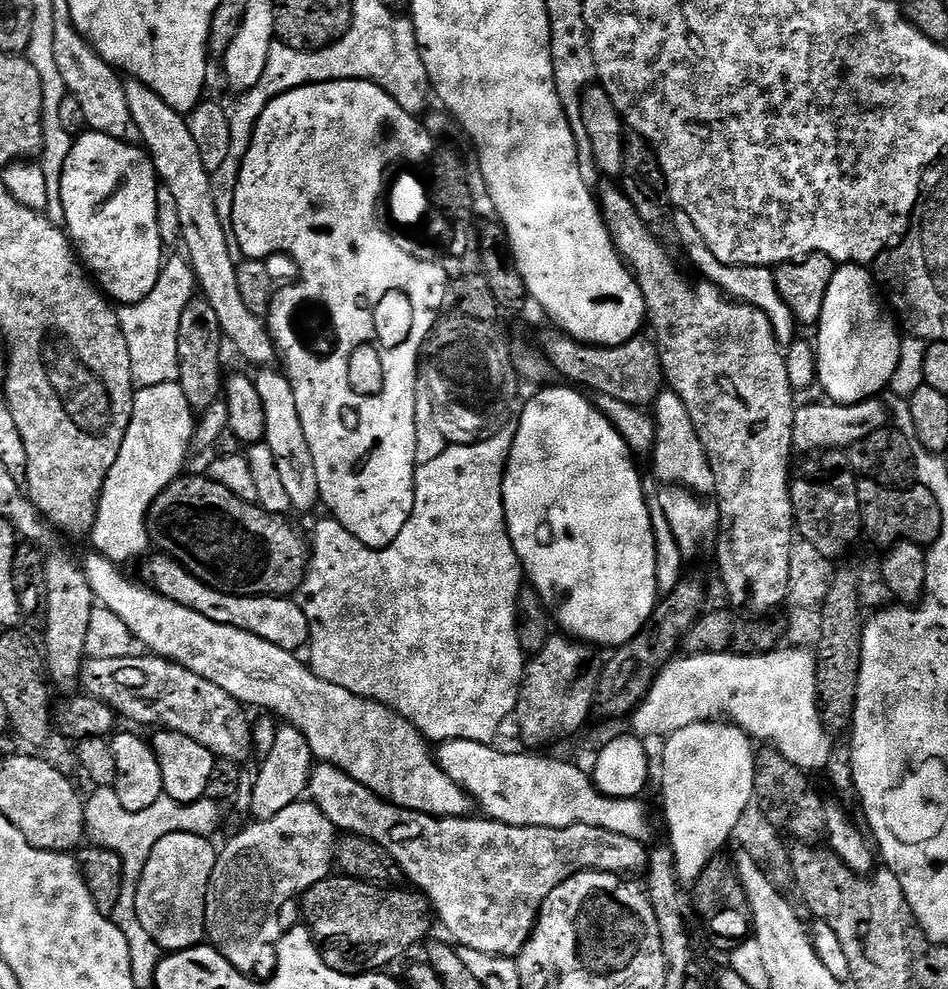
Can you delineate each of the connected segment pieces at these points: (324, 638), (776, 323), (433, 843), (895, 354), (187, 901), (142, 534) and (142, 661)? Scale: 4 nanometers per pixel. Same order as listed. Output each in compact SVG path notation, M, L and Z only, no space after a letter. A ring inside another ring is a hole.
M509 424L503 426L488 440L480 440L476 444L451 445L440 457L434 458L434 462L419 465L416 469L414 510L406 526L402 526L402 534L394 538L389 548L368 548L362 542L358 542L354 534L348 536L350 530L346 530L331 518L325 518L321 522L320 528L324 532L314 533L312 540L310 536L310 563L307 565L304 581L298 589L298 603L308 619L312 672L318 674L320 680L330 682L334 686L342 686L342 690L350 690L350 694L367 700L376 700L379 704L393 708L399 716L409 720L432 742L465 740L492 744L500 732L500 727L515 713L516 703L520 697L526 657L520 649L516 633L516 603L520 601L520 589L526 577L512 545L504 513L504 470L508 467L508 455L515 437L516 424Z
M679 210L673 211L670 216L670 224L674 232L676 228L676 236L680 239L680 244L684 247L685 254L696 263L697 270L704 275L701 277L707 283L716 285L724 293L725 297L762 310L762 314L766 314L766 318L770 318L774 334L781 345L787 346L792 343L797 335L798 325L796 319L792 316L790 306L786 306L786 302L782 302L782 294L778 294L776 274L771 267L737 266L718 262L718 258L714 258L714 254L710 254L702 234L698 234L694 222L690 222L690 218L684 212Z
M320 762L313 767L312 774L308 778L307 795L310 797L311 803L317 804L322 810L322 814L326 814L326 818L330 818L332 825L341 833L362 836L365 840L377 844L378 847L385 848L394 858L394 862L400 868L406 880L408 876L409 881L407 880L407 883L415 886L427 896L428 902L432 906L433 913L438 917L439 923L441 920L444 923L445 930L453 936L451 939L461 948L482 950L482 954L511 956L513 958L519 957L521 950L524 949L526 942L530 939L533 930L536 928L536 919L540 917L541 904L543 904L546 898L550 898L550 894L558 885L569 880L571 876L576 876L580 872L612 872L615 876L628 876L629 874L636 874L632 872L643 873L648 867L650 852L646 847L645 841L626 838L626 834L614 834L610 830L602 830L598 826L582 826L581 824L575 824L569 828L539 828L538 826L515 828L509 824L503 824L497 820L487 818L472 820L473 817L471 815L431 816L430 814L422 814L421 812L406 810L393 804L387 804L378 794L366 790L366 786L362 786L362 782L354 782L354 778L350 778L350 774L338 770L333 764Z
M859 264L837 267L830 282L830 290L826 290L826 302L822 306L820 323L815 329L817 332L814 347L816 350L816 379L819 387L824 387L824 392L828 395L825 397L833 404L857 404L863 400L879 397L881 395L879 392L883 388L885 391L891 385L894 370L898 368L902 336L898 331L897 321L891 315L888 317L884 313L885 305L882 300L882 305L880 305L876 292L878 293L878 288L874 283L873 273Z
M185 832L166 834L136 887L136 913L146 934L165 953L181 952L201 943L205 939L204 915L206 914L206 890L210 886L210 874L216 865L217 849L206 836L195 836Z
M177 381L142 388L135 393L130 426L126 430L126 438L122 442L118 462L114 462L100 491L100 501L96 504L96 521L92 523L90 533L91 547L107 560L127 566L131 560L139 561L149 555L148 511L158 498L158 494L162 494L162 490L166 490L166 486L173 484L185 471L184 459L188 456L188 444L190 448L195 437L195 421L196 414Z
M133 654L126 658L102 658L101 660L85 659L80 668L79 687L87 695L106 702L115 710L117 717L133 720L136 724L149 724L152 730L163 730L165 732L177 732L186 734L186 738L194 738L198 746L206 746L217 760L233 760L234 763L243 765L244 760L252 760L252 728L253 721L246 713L245 705L239 704L222 686L214 686L214 682L206 682L198 674L186 670L182 665L172 660L165 660L162 656L155 654Z

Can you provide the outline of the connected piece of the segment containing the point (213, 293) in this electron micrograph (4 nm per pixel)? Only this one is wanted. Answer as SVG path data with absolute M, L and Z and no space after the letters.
M125 79L124 89L126 90L126 102L130 105L130 114L134 114L134 122L140 131L140 140L148 156L152 159L157 177L164 186L169 188L170 193L174 194L181 222L180 240L182 245L184 244L185 250L183 249L183 251L186 253L188 263L192 265L192 273L196 276L196 283L203 299L210 302L210 306L213 307L218 317L218 322L222 325L225 341L231 347L233 344L236 347L237 354L248 364L256 364L255 366L275 365L278 360L276 343L272 341L272 335L268 332L268 325L261 317L250 314L249 308L242 302L242 294L238 291L236 264L230 258L223 223L216 213L216 203L212 193L212 178L206 170L206 166L202 166L202 157L198 155L198 145L195 144L194 137L190 135L187 119L181 113L173 110L154 89L143 84L141 80Z

